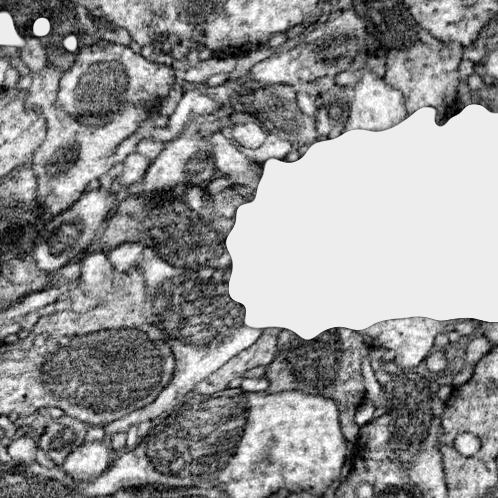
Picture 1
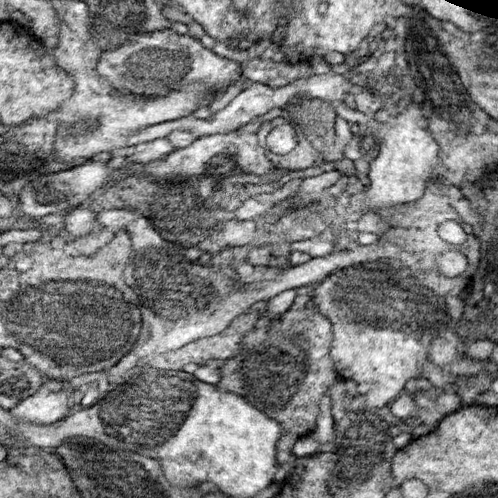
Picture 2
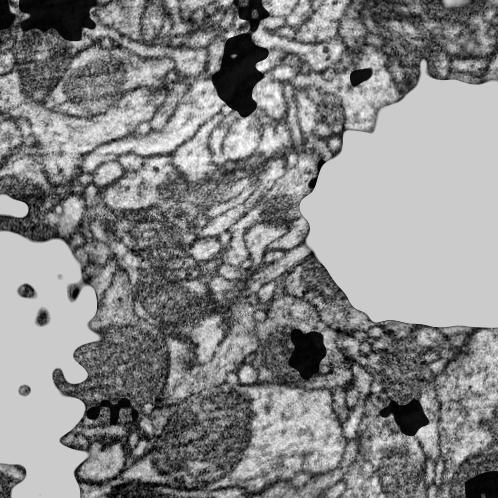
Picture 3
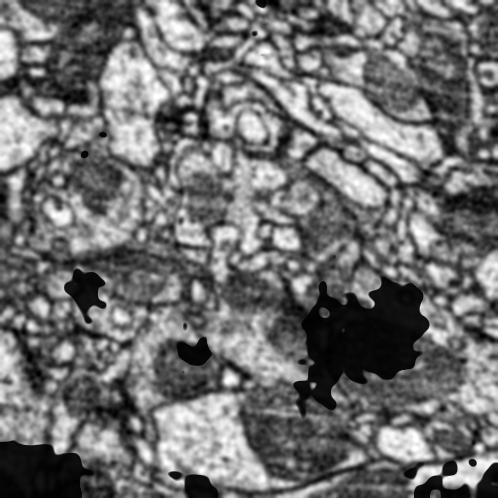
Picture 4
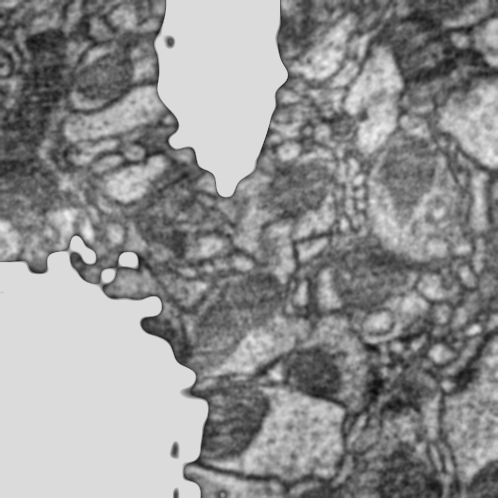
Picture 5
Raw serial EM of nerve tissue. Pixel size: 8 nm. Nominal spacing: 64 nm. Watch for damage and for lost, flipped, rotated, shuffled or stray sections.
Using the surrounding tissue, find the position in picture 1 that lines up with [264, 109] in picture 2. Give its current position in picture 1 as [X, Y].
[216, 107]

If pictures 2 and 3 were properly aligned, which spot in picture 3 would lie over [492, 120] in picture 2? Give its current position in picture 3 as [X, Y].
[457, 59]

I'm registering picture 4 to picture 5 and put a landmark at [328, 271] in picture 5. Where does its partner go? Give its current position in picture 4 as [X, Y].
[174, 272]

